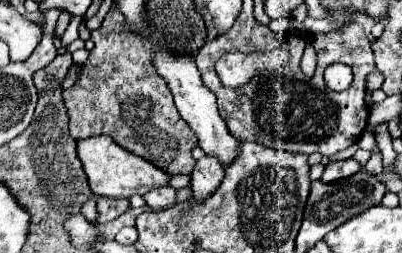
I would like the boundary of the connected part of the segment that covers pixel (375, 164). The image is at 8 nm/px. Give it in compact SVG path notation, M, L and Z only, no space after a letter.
M375 148L375 150L371 152L371 158L369 158L369 162L365 164L365 170L371 172L371 174L375 174L375 176L381 174L381 150L379 150L379 148Z

